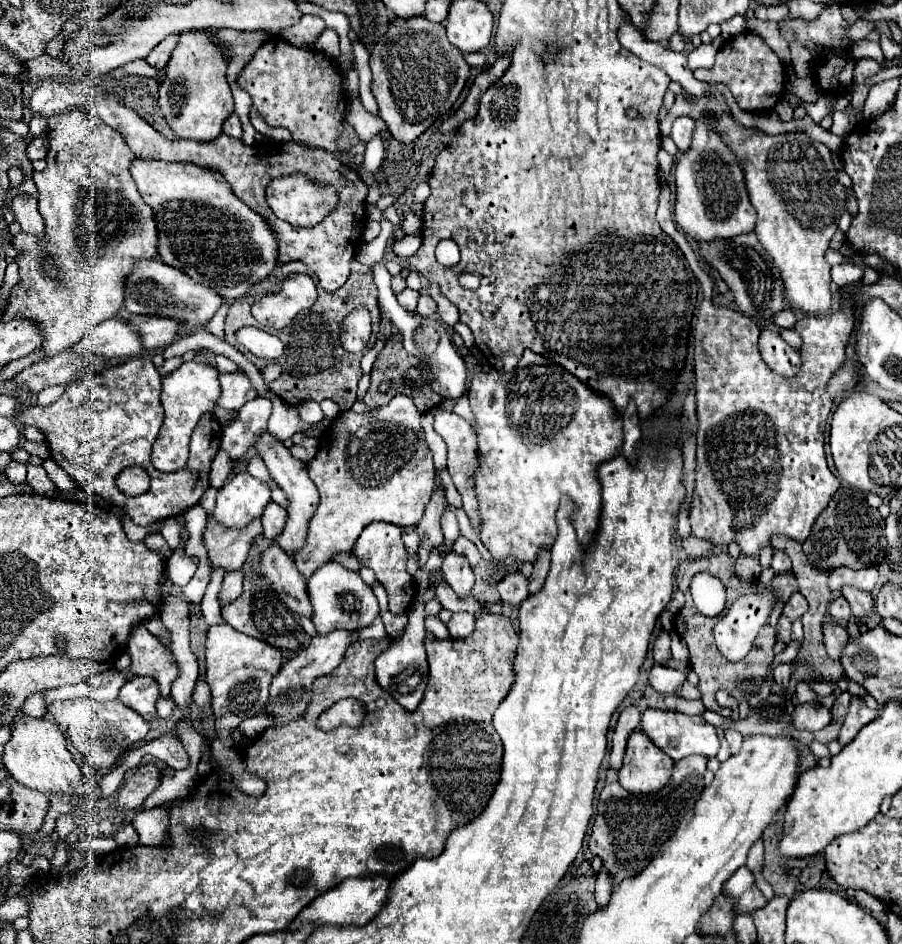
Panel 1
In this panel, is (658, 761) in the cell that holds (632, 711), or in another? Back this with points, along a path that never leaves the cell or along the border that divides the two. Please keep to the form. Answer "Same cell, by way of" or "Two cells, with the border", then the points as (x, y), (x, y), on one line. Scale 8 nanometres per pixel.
Two cells, with the border (617, 771), (622, 767), (626, 744), (628, 738), (630, 737), (630, 734), (633, 733), (633, 731), (640, 730)

